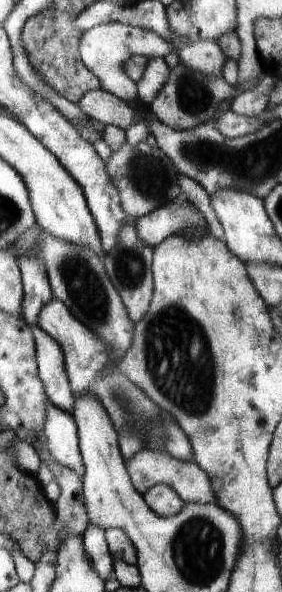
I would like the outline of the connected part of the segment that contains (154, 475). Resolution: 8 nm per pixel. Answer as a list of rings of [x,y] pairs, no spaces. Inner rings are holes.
[[[142,449],[135,453],[131,460],[125,461],[125,467],[131,476],[132,483],[139,490],[140,495],[147,493],[155,484],[166,484],[172,486],[183,499],[184,503],[217,503],[215,494],[211,488],[211,480],[208,479],[206,472],[196,462],[181,462],[174,459],[166,452]]]

